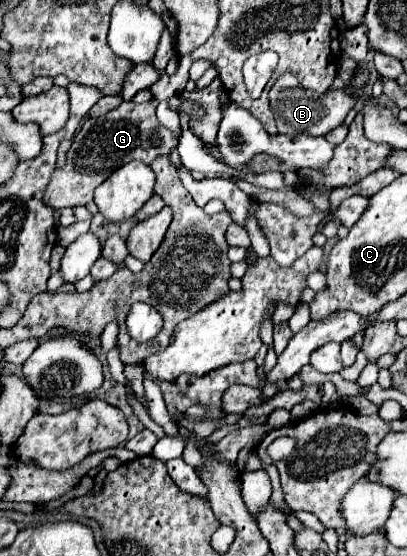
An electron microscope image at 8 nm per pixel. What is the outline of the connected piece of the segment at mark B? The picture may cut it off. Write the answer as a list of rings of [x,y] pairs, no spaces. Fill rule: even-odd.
[[[292,71],[282,73],[274,81],[274,85],[268,93],[268,99],[270,99],[270,109],[272,109],[276,125],[278,125],[278,133],[284,133],[284,135],[328,135],[332,129],[336,129],[344,121],[346,113],[356,103],[356,97],[346,95],[344,89],[324,93],[324,95],[310,93],[310,91],[302,89],[296,75],[292,75]]]

